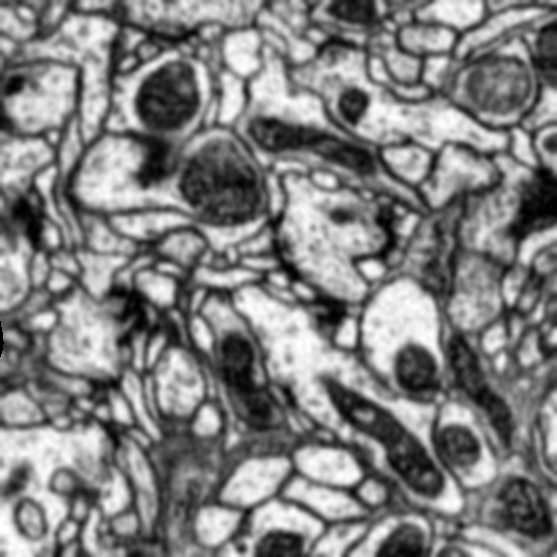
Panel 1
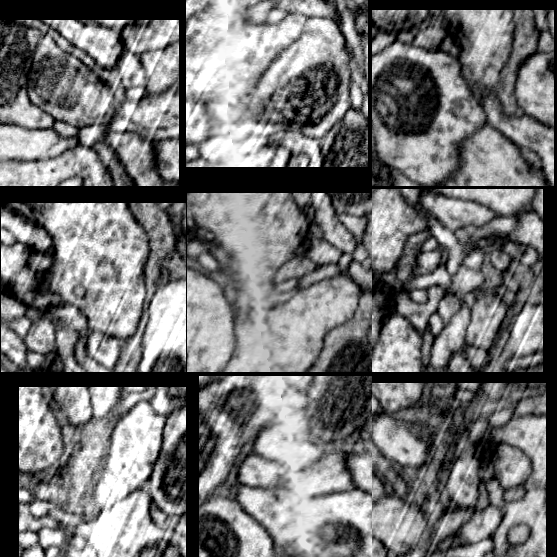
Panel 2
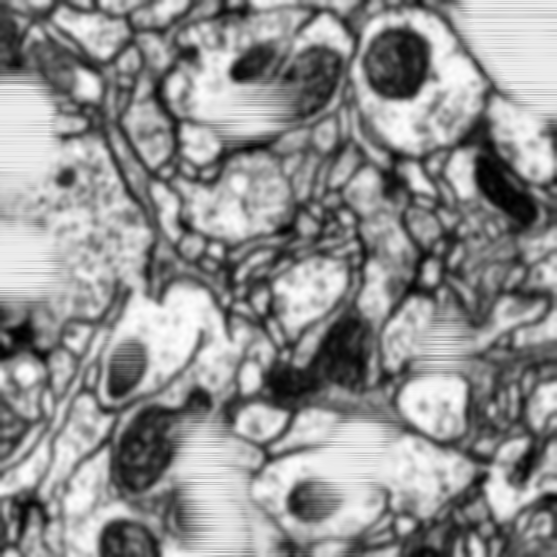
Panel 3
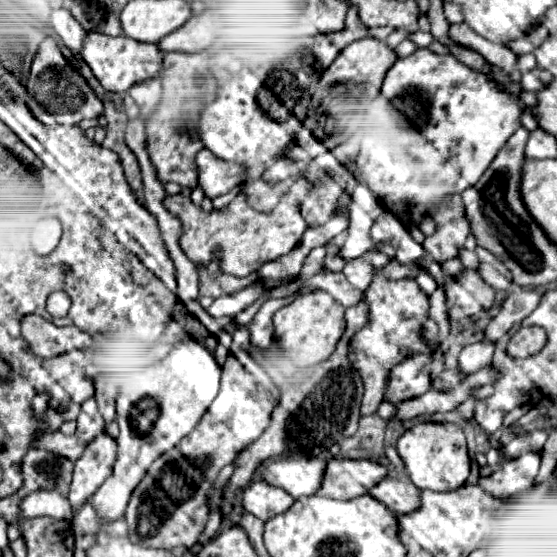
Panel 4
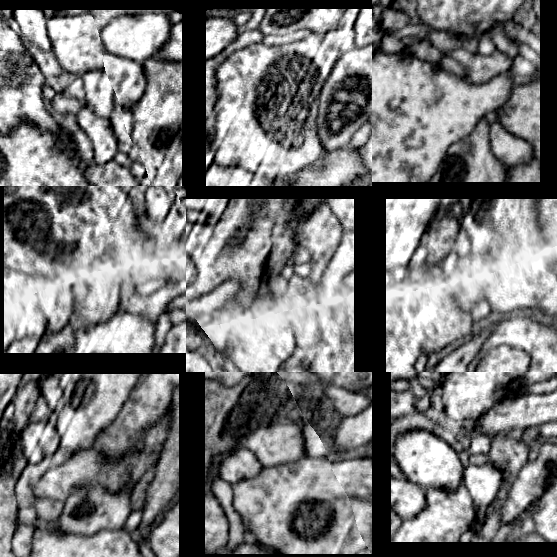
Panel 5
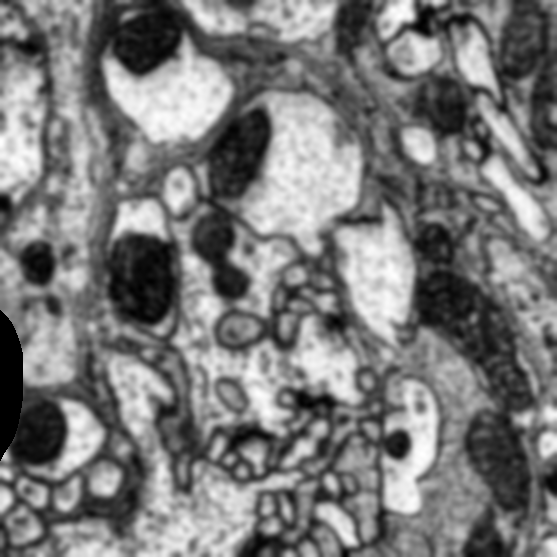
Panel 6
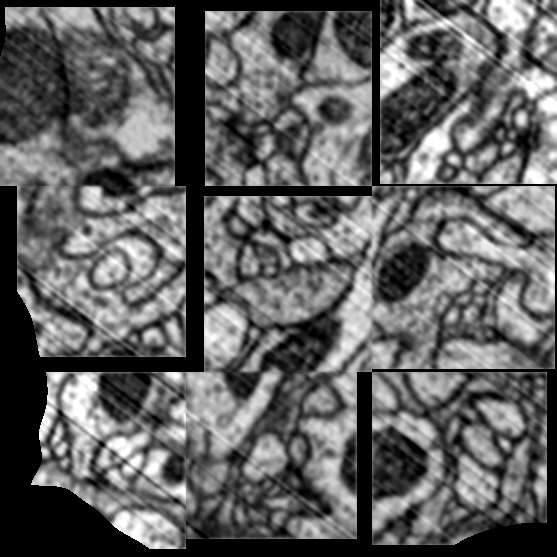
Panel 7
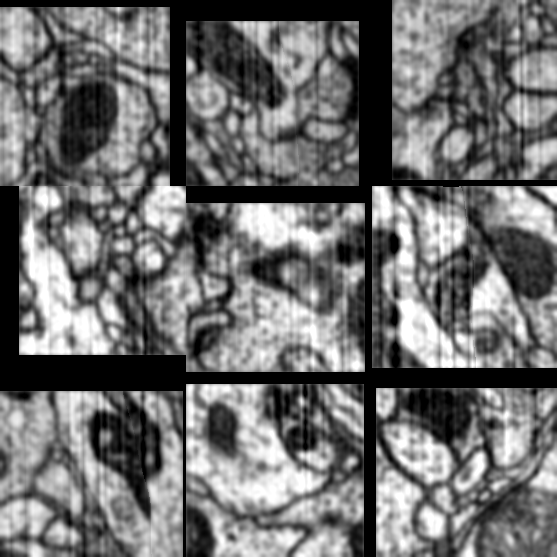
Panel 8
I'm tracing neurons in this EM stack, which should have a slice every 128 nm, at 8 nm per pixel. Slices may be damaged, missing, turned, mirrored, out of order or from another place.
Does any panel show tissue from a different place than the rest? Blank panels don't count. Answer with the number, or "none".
6

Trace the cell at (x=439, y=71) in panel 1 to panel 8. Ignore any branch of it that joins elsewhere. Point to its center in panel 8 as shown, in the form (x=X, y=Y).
(x=432, y=525)

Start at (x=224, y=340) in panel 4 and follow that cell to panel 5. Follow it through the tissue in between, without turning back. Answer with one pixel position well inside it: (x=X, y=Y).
(x=163, y=325)

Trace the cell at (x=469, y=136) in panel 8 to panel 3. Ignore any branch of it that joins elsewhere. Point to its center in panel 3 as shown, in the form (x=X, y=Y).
(x=435, y=403)

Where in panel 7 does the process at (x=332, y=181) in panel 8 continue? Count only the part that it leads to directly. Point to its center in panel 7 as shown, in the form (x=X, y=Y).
(x=290, y=299)

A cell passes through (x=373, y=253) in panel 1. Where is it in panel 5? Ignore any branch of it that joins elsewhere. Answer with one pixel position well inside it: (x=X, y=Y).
(x=209, y=245)

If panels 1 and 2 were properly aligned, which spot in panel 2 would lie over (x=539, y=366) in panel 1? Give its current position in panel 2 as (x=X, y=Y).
(x=48, y=364)

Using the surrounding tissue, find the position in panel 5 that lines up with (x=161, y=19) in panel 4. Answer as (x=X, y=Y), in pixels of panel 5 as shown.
(x=132, y=35)

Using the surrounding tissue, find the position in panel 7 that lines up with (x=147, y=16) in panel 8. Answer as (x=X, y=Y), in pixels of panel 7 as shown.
(x=81, y=285)

